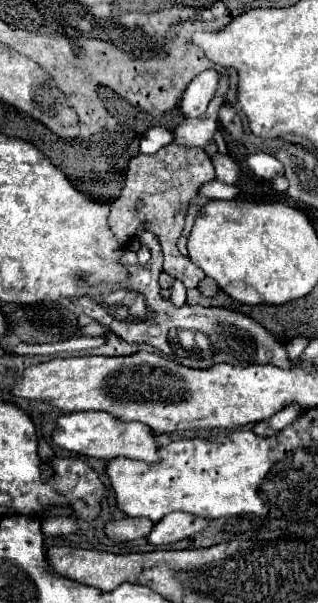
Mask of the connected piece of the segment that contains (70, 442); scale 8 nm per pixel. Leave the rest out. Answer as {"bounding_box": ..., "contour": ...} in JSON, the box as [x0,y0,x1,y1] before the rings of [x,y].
{"bounding_box":[52,412,158,462],"contour":[[[72,412],[58,418],[58,428],[52,432],[52,440],[70,452],[112,460],[118,456],[132,458],[132,460],[144,460],[144,462],[156,462],[158,458],[158,444],[156,434],[150,430],[150,426],[142,422],[122,422],[114,420],[116,416],[108,412]]]}

